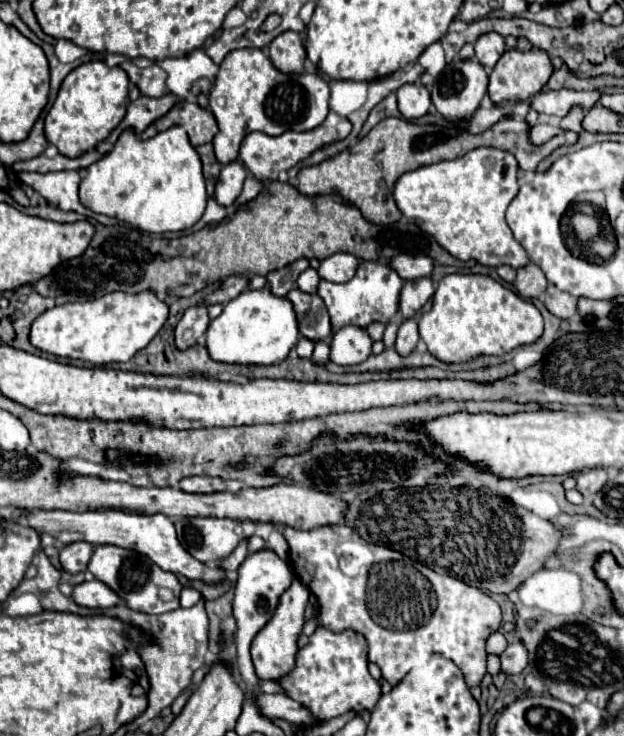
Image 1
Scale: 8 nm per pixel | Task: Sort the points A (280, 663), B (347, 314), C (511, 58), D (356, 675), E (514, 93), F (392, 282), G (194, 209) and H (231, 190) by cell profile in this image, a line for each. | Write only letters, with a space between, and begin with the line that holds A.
A
B F
C E
D
G
H

